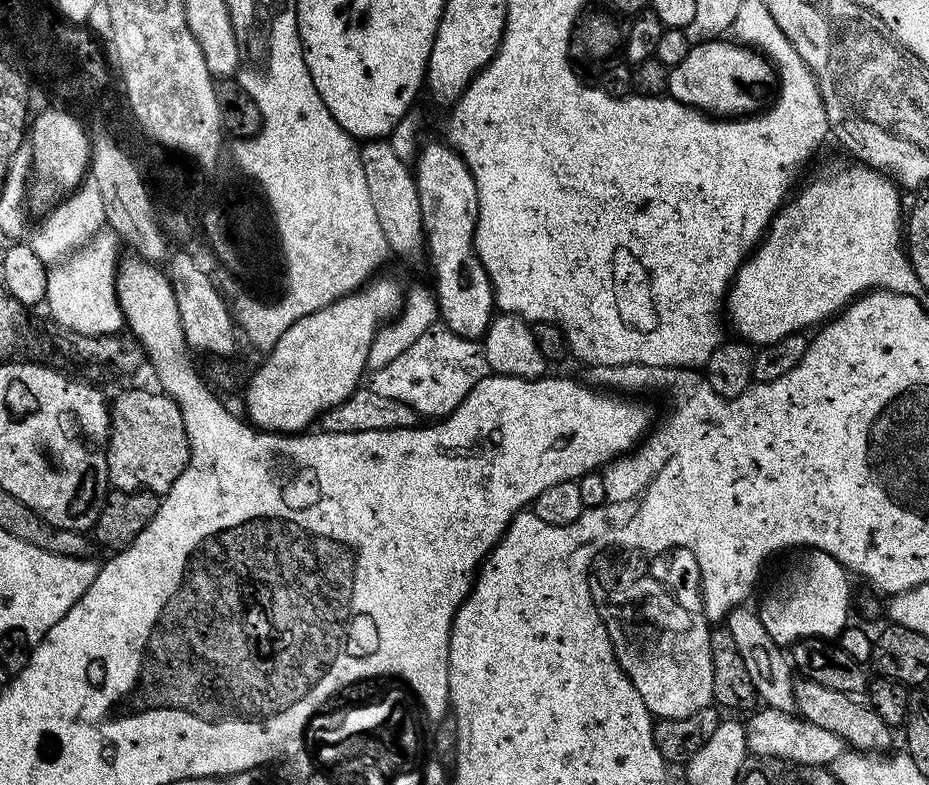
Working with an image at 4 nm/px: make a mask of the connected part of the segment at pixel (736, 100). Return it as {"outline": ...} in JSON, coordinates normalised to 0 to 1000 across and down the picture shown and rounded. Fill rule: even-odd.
{"outline":[[[772,48],[746,56],[738,74],[719,88],[718,121],[759,145],[813,145],[832,126],[836,107],[830,80],[815,62],[788,48]]]}

